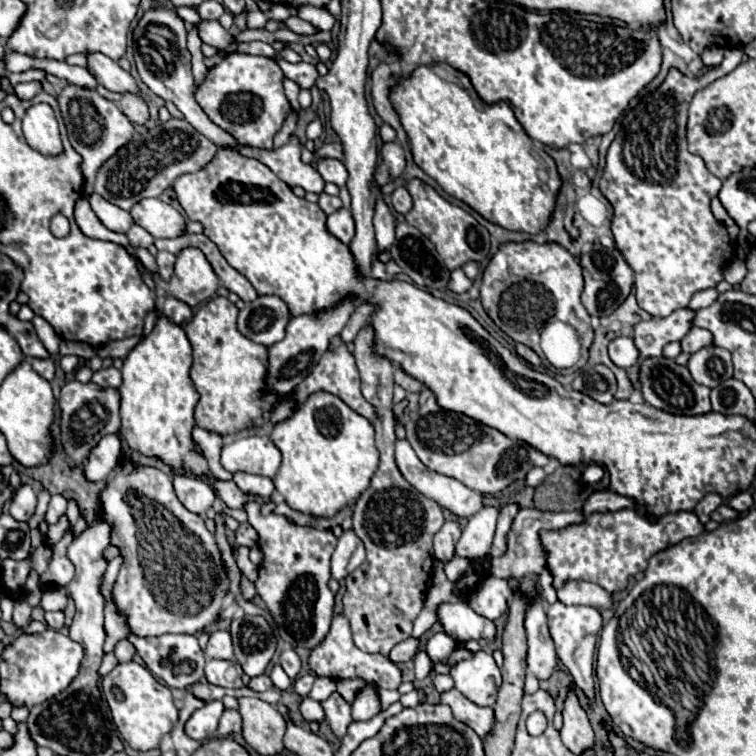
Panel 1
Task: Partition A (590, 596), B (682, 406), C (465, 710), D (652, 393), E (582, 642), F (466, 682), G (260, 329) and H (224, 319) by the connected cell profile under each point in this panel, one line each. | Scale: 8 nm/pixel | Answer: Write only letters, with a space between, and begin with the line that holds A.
A
B D
C
E
F
G
H

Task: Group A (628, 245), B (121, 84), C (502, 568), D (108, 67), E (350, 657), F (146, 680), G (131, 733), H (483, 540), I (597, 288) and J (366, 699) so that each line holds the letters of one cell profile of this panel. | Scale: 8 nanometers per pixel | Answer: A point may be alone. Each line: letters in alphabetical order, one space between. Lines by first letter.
A
B D
C
E
F G
H
I
J

